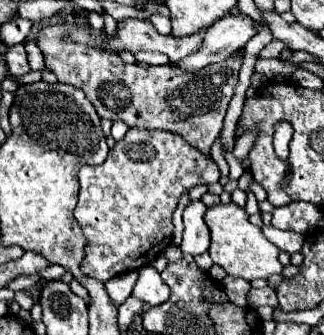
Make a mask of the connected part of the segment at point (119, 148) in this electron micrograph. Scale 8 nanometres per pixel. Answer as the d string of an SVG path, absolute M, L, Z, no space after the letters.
M129 129L127 135L115 143L109 157L101 165L85 165L79 169L79 203L75 207L75 219L79 221L87 239L85 257L81 261L81 273L107 281L115 275L137 271L143 265L151 265L161 251L171 243L173 233L173 211L185 191L197 185L209 185L219 181L219 169L213 159L203 157L195 147L187 145L181 137L167 131L143 131Z

